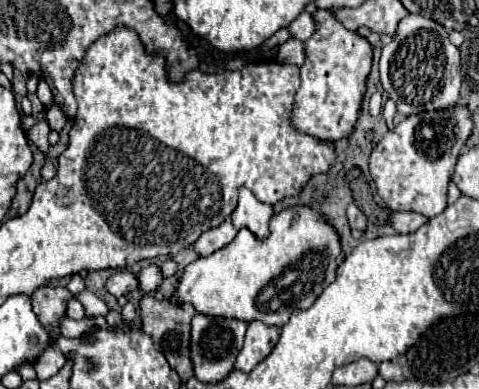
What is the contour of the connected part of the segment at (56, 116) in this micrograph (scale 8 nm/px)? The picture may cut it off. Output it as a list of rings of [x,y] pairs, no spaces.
[[[53,102],[49,108],[47,108],[47,122],[49,122],[49,126],[51,126],[51,130],[61,130],[63,128],[63,124],[65,124],[65,114],[63,114],[63,110]]]

